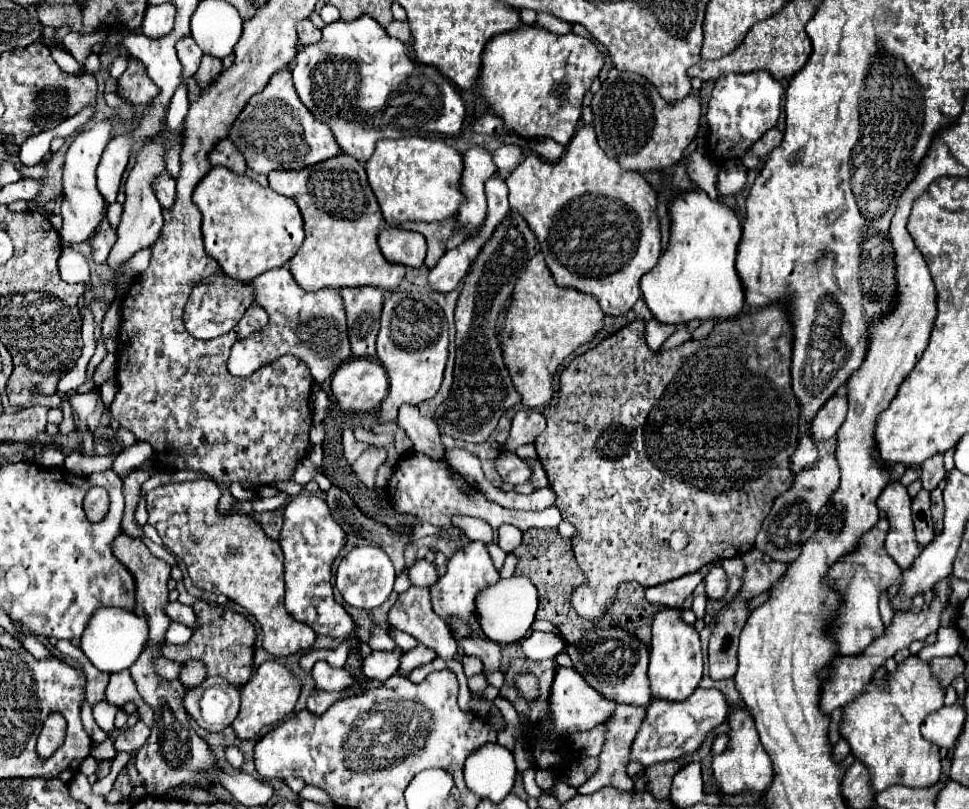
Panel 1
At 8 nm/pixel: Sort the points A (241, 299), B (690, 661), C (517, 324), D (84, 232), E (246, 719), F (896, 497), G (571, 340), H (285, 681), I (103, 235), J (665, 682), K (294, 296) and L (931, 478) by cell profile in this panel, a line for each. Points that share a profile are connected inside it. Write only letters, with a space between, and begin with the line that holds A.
A
B J
C G
D
E H
F
I
K
L

